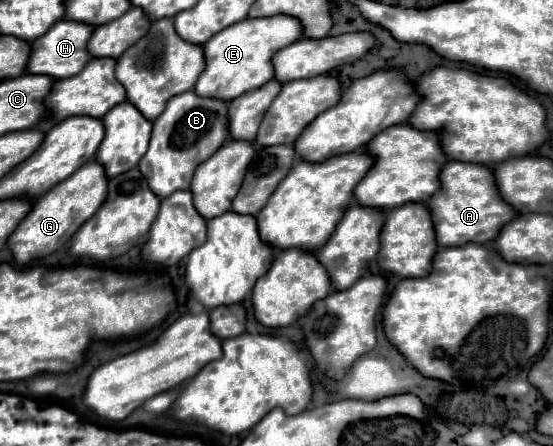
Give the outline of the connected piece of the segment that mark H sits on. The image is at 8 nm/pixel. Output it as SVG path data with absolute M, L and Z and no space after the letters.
M70 19L58 21L52 29L48 29L32 43L32 55L26 71L36 75L50 75L54 79L66 79L70 75L76 75L90 59L90 53L86 51L86 39L90 39L90 31L94 31L94 25L86 27L86 23L70 23Z

